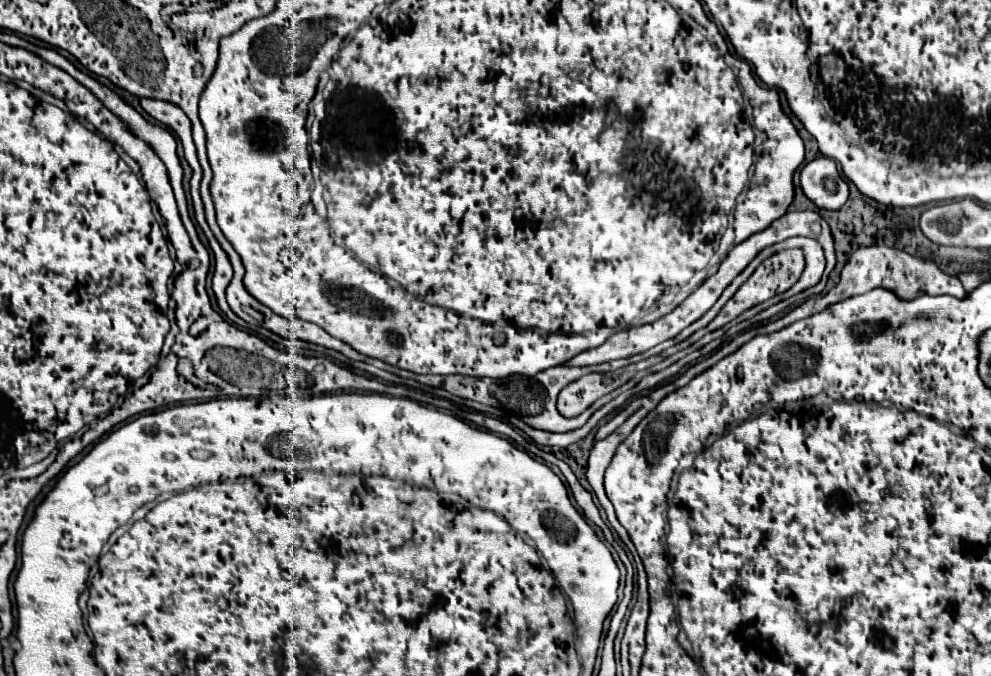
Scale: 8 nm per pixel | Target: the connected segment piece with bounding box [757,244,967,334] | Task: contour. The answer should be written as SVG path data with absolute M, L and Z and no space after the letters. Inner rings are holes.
M873 244L873 246L861 246L857 248L849 258L847 258L847 264L843 266L843 272L841 272L841 280L835 288L831 288L825 296L817 296L817 298L809 298L805 300L803 304L795 306L793 310L789 310L783 318L779 320L771 320L771 322L765 322L761 326L757 326L757 332L761 334L769 334L769 332L777 332L797 320L803 320L803 318L809 318L817 312L823 312L827 306L831 304L837 304L841 300L847 300L851 296L859 296L859 294L865 294L873 288L885 288L885 290L891 290L897 298L901 300L915 300L917 296L921 294L929 294L929 296L939 296L939 294L951 294L955 298L965 298L967 292L965 288L961 286L959 278L955 276L949 276L945 274L933 258L919 258L919 256L911 256L903 250L897 250L897 248L889 248L889 246L879 246L879 244Z

